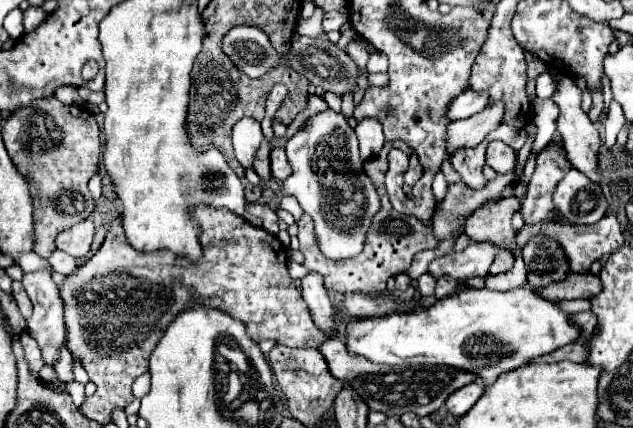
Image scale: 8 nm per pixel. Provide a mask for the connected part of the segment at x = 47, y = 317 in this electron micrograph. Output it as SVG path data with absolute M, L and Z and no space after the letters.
M47 269L25 273L21 283L23 283L29 299L33 301L33 315L27 319L27 333L41 347L41 355L43 355L45 365L55 367L55 363L59 361L59 349L65 341L65 321L63 321L63 303L59 297L59 287L53 283L51 273Z

